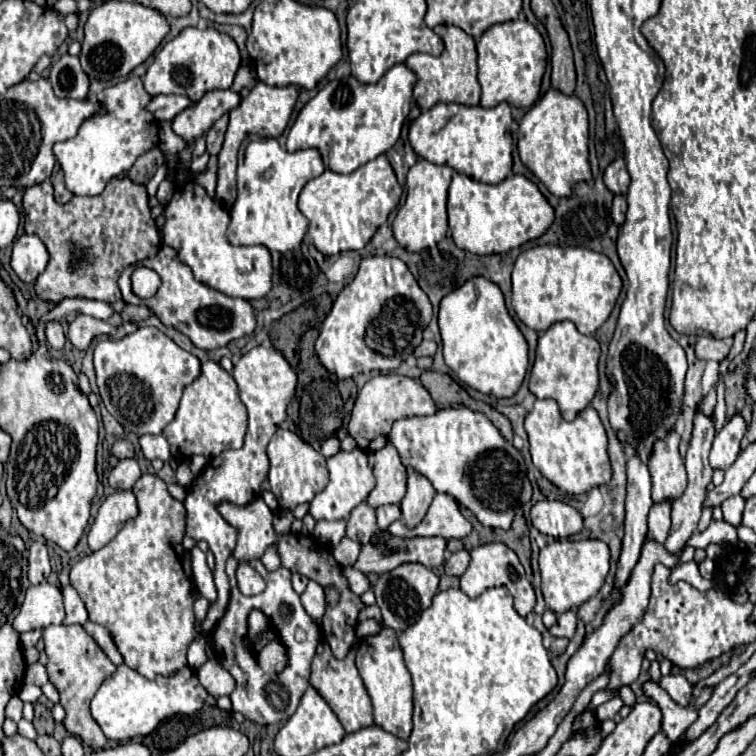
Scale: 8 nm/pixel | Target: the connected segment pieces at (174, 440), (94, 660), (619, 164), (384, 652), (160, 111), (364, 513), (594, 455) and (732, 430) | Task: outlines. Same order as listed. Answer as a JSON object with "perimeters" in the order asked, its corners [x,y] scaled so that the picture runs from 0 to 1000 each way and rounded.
{"perimeters":[[[[276,476],[266,481],[266,495],[245,516],[239,537],[216,569],[216,577],[226,587],[226,601],[234,608],[245,608],[253,601],[269,601],[271,606],[292,601],[298,593],[319,593],[327,570],[327,540],[316,529],[316,513],[303,492],[292,481]]],[[[104,825],[62,828],[57,833],[57,849],[60,849],[60,865],[65,870],[65,878],[62,878],[65,899],[75,907],[75,913],[81,918],[81,934],[89,942],[89,947],[83,952],[86,963],[91,966],[91,971],[104,974],[123,992],[136,989],[142,984],[142,976],[134,968],[131,958],[123,952],[123,947],[118,942],[118,929],[120,929],[123,918],[131,913],[131,907],[136,905],[136,899],[142,894],[152,892],[155,881],[147,878],[147,873],[142,873],[142,868],[136,868],[136,860],[126,852],[126,847],[120,847],[120,841]]],[[[813,209],[803,225],[800,225],[800,246],[811,254],[811,257],[827,257],[832,249],[832,228],[827,222],[827,212],[824,209]]],[[[507,825],[507,831],[496,841],[485,841],[485,844],[475,847],[470,878],[480,897],[485,915],[491,921],[493,937],[496,937],[496,958],[504,960],[507,966],[517,968],[520,974],[538,979],[544,971],[546,910],[544,910],[544,892],[538,889],[538,884],[533,878],[533,860],[528,854],[528,839],[520,831],[512,831]]],[[[202,127],[194,138],[194,146],[205,151],[210,161],[216,161],[229,159],[229,153],[245,146],[247,140],[253,140],[253,132],[247,132],[247,127]]],[[[478,664],[475,669],[470,669],[459,685],[459,704],[456,709],[470,714],[470,717],[478,717],[478,720],[485,720],[488,712],[499,704],[499,693],[496,693],[496,675],[485,667],[485,664]]],[[[710,529],[705,542],[694,550],[694,569],[702,587],[705,614],[716,627],[739,648],[753,653],[779,651],[784,643],[795,643],[808,632],[808,616],[803,606],[803,574],[787,545],[776,537],[761,556],[745,556],[734,529]]],[[[972,545],[970,550],[964,550],[959,563],[948,571],[943,593],[940,593],[938,608],[940,608],[943,619],[962,622],[972,611],[985,571],[988,571],[988,561],[985,561],[983,548]]]]}

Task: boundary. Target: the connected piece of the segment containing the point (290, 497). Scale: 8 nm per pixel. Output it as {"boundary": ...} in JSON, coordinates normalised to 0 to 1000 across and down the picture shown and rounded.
{"boundary":[[[366,569],[353,590],[356,601],[356,640],[361,653],[369,659],[369,669],[377,675],[388,675],[396,667],[411,664],[435,638],[435,624],[430,619],[427,601],[417,598],[406,585],[401,585],[390,571]]]}

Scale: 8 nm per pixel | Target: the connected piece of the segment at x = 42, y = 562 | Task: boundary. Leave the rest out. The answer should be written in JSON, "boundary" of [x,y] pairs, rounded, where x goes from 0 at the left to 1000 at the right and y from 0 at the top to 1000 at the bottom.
{"boundary":[[[44,717],[38,725],[38,767],[41,772],[57,770],[67,757],[67,741],[57,717]]]}

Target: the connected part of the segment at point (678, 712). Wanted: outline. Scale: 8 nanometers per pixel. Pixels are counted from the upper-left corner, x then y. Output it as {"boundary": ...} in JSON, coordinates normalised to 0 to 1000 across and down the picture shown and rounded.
{"boundary":[[[856,899],[856,902],[851,905],[851,918],[853,918],[856,923],[866,926],[869,934],[874,937],[874,942],[877,942],[877,968],[882,971],[882,976],[885,976],[888,981],[893,981],[893,979],[919,955],[925,934],[938,926],[940,915],[943,915],[940,910],[922,913],[922,915],[919,915],[919,929],[917,929],[911,937],[901,937],[901,934],[896,934],[896,931],[885,923],[885,918],[882,918],[869,902]]]}

